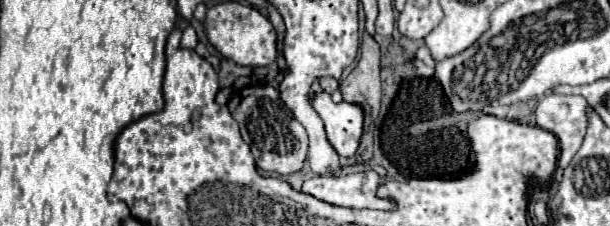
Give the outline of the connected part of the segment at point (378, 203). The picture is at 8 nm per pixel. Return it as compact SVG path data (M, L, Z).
M373 170L353 174L325 174L315 176L303 184L303 192L323 202L345 206L345 208L373 208L373 210L395 210L395 202L377 196L381 176Z

